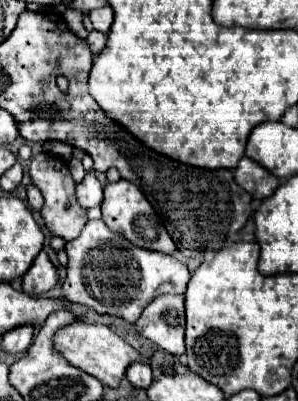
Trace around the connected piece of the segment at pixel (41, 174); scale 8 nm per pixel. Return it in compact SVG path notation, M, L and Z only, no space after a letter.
M41 152L41 154L31 158L29 176L31 176L31 182L41 190L41 194L45 198L45 204L41 208L41 216L43 216L45 226L49 228L49 232L55 234L55 236L61 236L65 240L77 238L81 234L81 228L87 222L87 214L85 214L85 208L81 208L77 204L75 182L73 182L73 178L69 174L67 164L63 160L59 160L59 158L53 158L47 152Z

